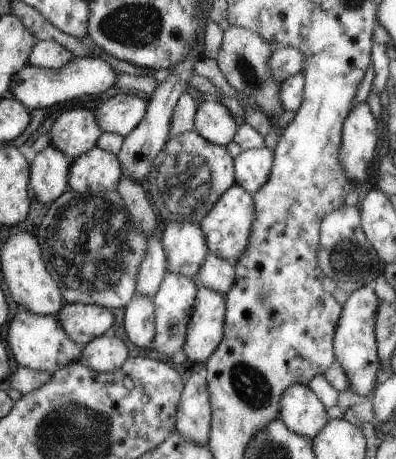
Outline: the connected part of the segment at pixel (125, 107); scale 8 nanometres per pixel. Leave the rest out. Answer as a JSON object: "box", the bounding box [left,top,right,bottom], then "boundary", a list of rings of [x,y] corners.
{"box":[95,91,148,137],"boundary":[[[133,91],[107,99],[95,109],[102,132],[111,132],[125,137],[143,119],[148,104],[147,98],[135,95]]]}

